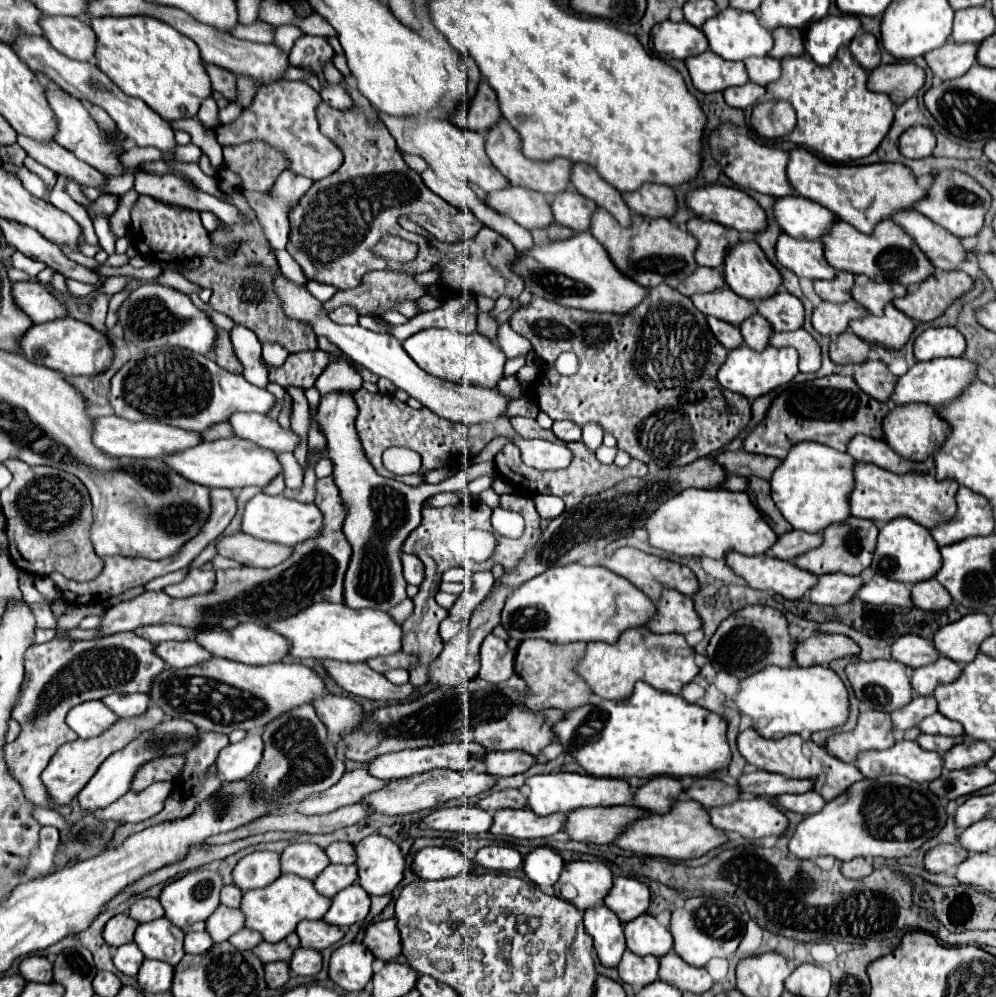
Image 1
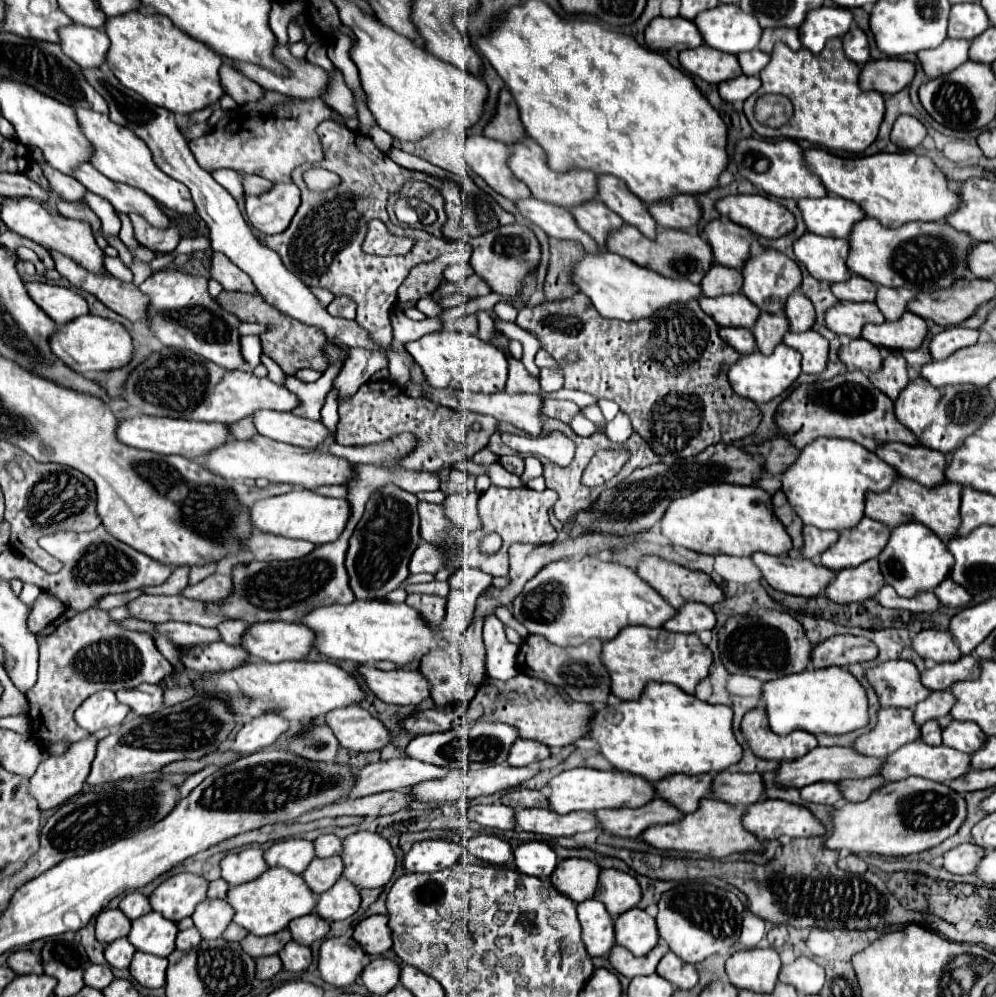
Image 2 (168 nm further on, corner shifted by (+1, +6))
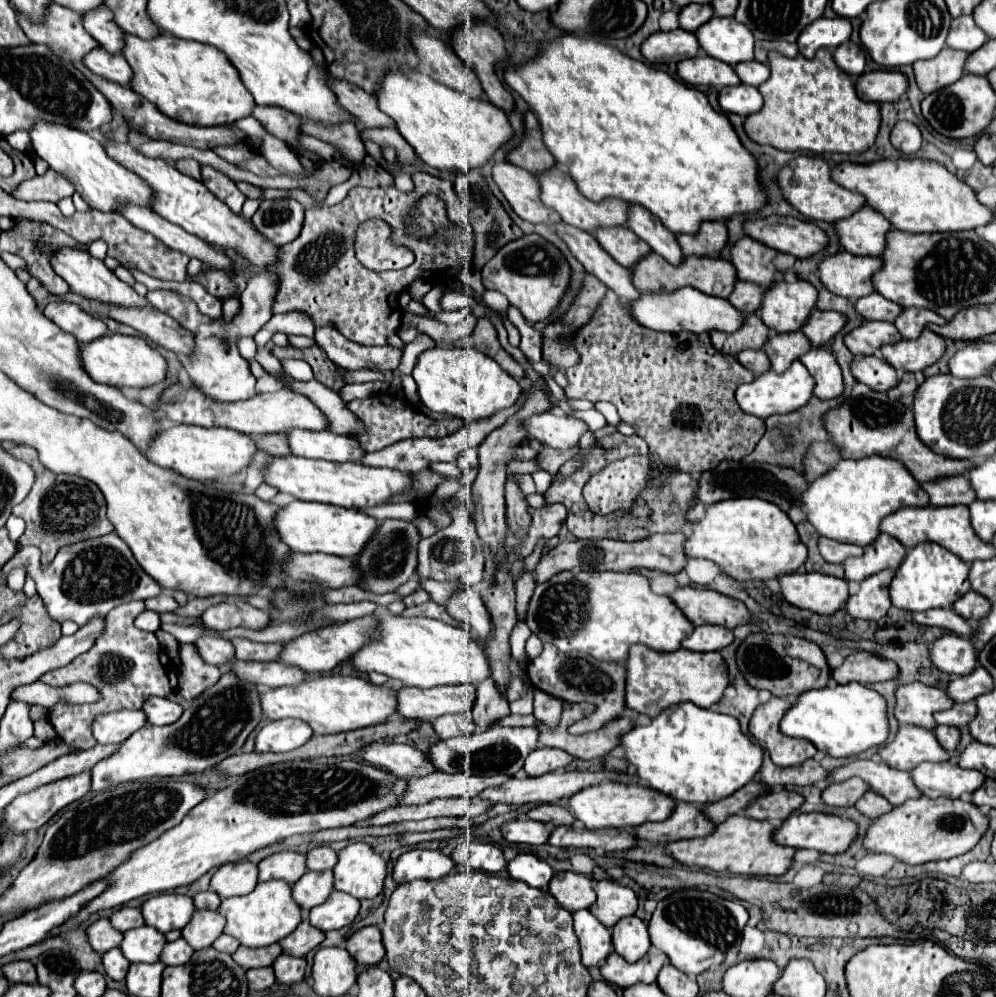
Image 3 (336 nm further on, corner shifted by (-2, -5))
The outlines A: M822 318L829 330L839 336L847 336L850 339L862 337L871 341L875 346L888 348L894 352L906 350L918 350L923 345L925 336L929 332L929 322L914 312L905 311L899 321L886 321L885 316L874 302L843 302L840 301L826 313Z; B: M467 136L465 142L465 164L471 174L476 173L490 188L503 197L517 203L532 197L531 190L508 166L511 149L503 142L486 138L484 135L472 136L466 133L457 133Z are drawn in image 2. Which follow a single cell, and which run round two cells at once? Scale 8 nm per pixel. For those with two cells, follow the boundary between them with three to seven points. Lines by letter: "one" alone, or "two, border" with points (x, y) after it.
A: two, border (885, 321), (867, 323), (861, 330), (861, 336)
B: one

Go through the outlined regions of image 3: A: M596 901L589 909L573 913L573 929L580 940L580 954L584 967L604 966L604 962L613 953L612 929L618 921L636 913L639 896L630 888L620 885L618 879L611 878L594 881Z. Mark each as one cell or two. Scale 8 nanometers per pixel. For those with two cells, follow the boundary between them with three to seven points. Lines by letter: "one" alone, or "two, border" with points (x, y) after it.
A: two, border (588, 910), (600, 921), (611, 929)

